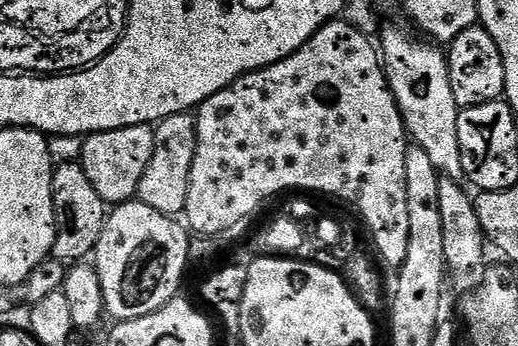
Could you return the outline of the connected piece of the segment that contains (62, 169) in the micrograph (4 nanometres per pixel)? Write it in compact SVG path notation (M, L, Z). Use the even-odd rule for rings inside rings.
M80 162L58 163L52 168L52 200L56 210L56 240L52 246L51 258L59 259L65 265L87 260L102 237L104 223L108 220L109 204L98 197L86 169Z

